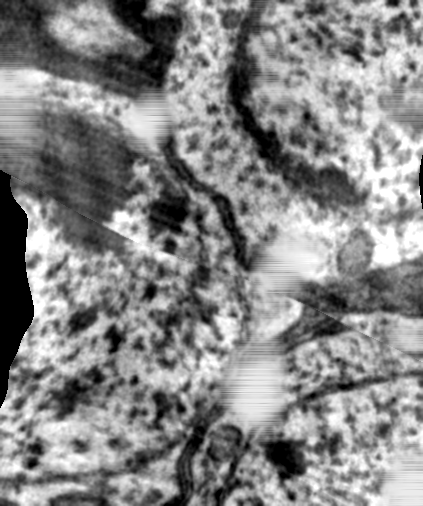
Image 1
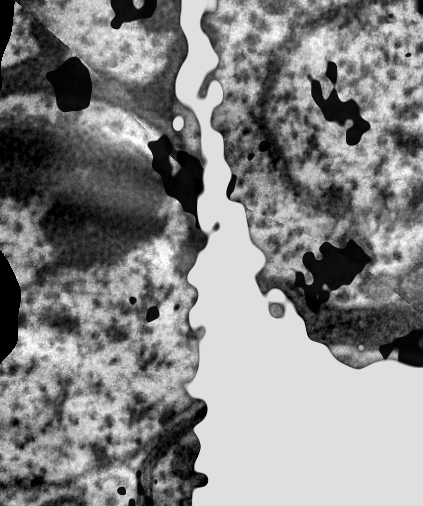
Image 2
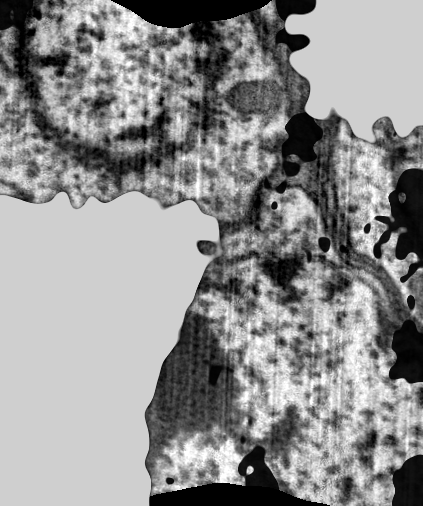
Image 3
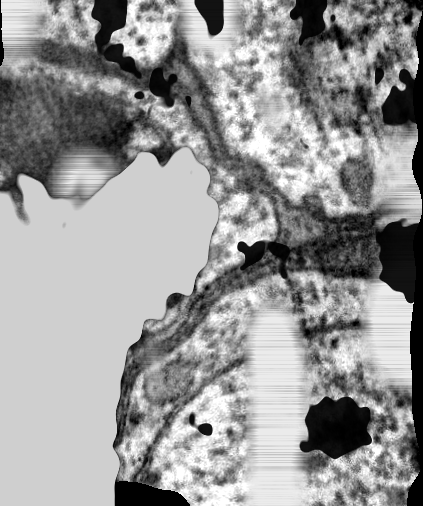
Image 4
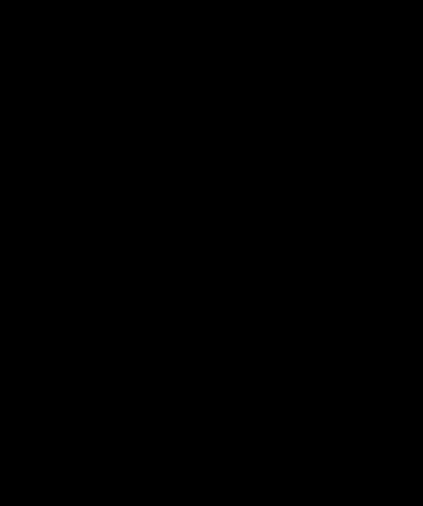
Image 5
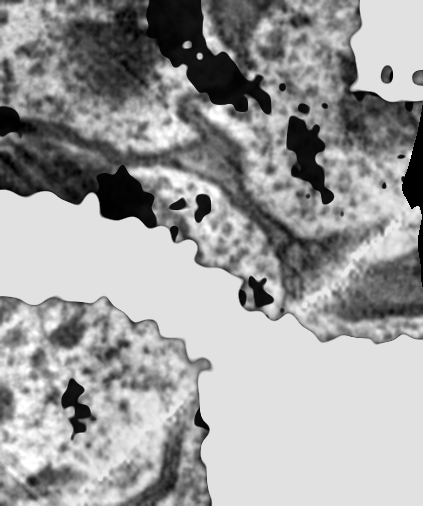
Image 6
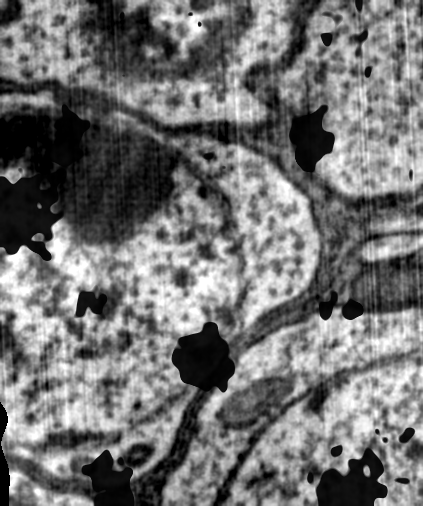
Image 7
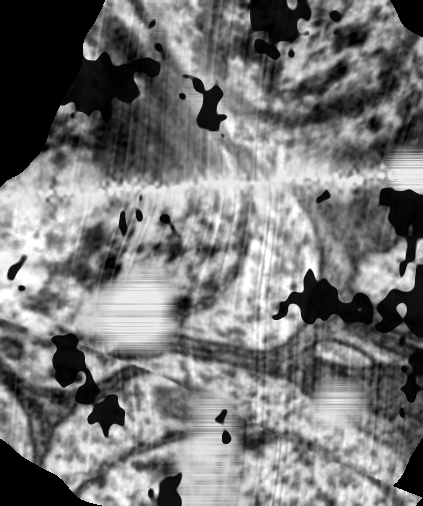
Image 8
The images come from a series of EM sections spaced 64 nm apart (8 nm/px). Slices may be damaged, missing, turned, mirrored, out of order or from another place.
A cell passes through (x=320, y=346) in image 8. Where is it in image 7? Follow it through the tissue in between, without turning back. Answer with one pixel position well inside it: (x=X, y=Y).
(x=390, y=247)

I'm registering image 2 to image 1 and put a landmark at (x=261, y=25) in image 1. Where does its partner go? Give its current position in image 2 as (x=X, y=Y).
(x=287, y=51)

